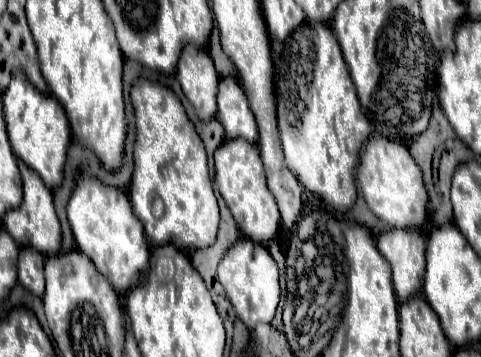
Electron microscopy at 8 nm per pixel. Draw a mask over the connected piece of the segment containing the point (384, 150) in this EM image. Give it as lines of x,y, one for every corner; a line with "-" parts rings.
386,136
368,140
356,168
356,182
368,208
382,222
396,228
414,228
424,222
428,194
422,182
422,172
404,144
392,142

